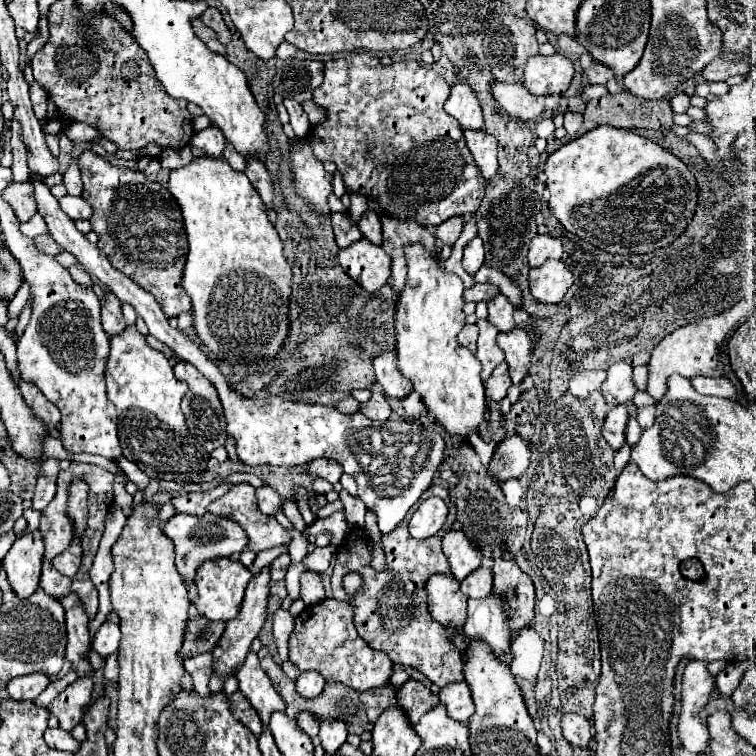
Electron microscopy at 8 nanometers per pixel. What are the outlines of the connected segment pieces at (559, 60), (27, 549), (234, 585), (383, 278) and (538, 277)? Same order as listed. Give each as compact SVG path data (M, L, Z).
M559 53L551 55L551 57L537 55L537 57L531 57L531 61L525 65L525 87L535 95L561 95L569 89L573 75L575 75L575 67L573 67L571 59L567 59Z
M39 531L19 535L3 559L9 585L21 599L31 597L39 589L43 559L43 537Z
M217 557L205 561L203 565L197 567L195 573L195 591L197 591L193 599L195 609L199 611L199 615L207 619L229 621L231 617L235 617L235 613L239 613L239 601L243 599L249 579L251 579L251 571L243 567L241 561L233 561L229 557Z
M365 237L339 251L341 267L369 293L387 283L391 271L391 259L381 245L367 241Z
M547 259L545 265L529 271L531 295L541 303L559 303L573 285L573 273L563 261Z

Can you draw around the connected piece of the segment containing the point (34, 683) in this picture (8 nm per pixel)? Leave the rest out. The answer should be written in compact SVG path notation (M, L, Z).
M29 673L23 677L11 679L7 685L7 693L17 701L35 701L37 695L41 695L49 685L49 677L43 673Z

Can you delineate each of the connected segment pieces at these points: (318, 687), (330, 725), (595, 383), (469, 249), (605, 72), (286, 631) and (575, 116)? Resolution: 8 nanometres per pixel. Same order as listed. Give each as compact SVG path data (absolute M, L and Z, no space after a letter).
M301 673L297 679L297 693L301 697L319 697L325 689L325 681L323 677L319 677L319 673Z
M323 719L321 731L319 731L321 747L327 753L335 753L345 741L347 741L347 725L343 725L341 719Z
M583 371L583 373L577 373L571 383L569 383L569 393L579 399L579 401L585 401L593 391L599 391L603 381L605 381L605 371Z
M479 237L471 239L465 249L463 249L463 269L469 273L469 275L475 275L481 265L485 261L485 253L483 253L483 241Z
M597 63L595 67L585 71L585 77L589 79L589 83L603 83L603 85L607 85L611 79L615 79L615 73L611 71L611 67L607 67L603 63Z
M279 607L273 615L273 637L275 637L275 645L283 663L289 661L289 635L293 628L294 617L291 617L289 611Z
M567 111L565 113L565 129L567 129L567 133L571 135L571 137L575 137L577 135L577 131L581 129L581 125L583 125L583 117L579 115L579 113L571 113L571 111Z

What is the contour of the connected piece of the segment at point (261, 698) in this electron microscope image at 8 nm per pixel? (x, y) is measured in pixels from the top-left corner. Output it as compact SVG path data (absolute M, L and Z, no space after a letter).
M249 651L245 663L235 669L235 677L239 681L239 691L249 699L249 703L257 709L263 727L269 723L273 711L285 711L285 701L273 687L271 679L259 665L257 653Z

